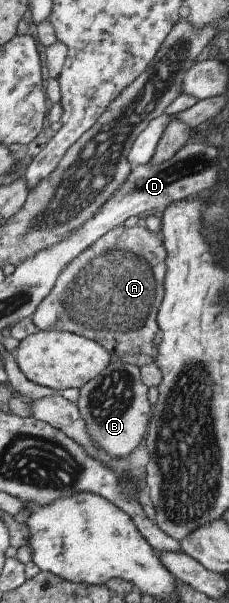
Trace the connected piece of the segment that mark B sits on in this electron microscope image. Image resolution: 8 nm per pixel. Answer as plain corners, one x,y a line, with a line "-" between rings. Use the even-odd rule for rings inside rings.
113,359
102,374
80,388
77,407
86,423
90,439
110,457
128,457
146,434
153,407
149,403
148,387
141,379
140,368
126,361

